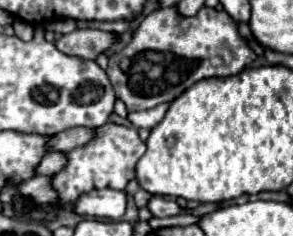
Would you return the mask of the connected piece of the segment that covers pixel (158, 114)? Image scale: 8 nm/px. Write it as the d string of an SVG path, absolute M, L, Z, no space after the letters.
M162 103L162 105L158 105L158 107L154 107L154 109L148 109L148 111L130 111L128 113L128 119L132 121L132 125L138 129L138 127L146 127L146 129L152 129L154 125L158 125L160 121L162 121L162 117L164 117L164 113L166 113L166 109L168 109L168 105L170 103Z

